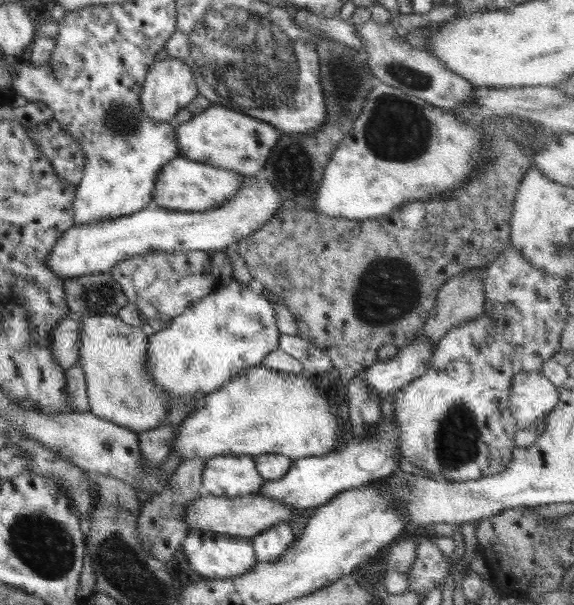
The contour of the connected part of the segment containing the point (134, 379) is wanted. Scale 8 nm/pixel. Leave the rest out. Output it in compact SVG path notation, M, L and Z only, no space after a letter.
M117 315L81 317L80 328L79 361L84 370L89 413L137 433L162 426L171 407L166 390L154 382L146 368L146 333L124 323Z

